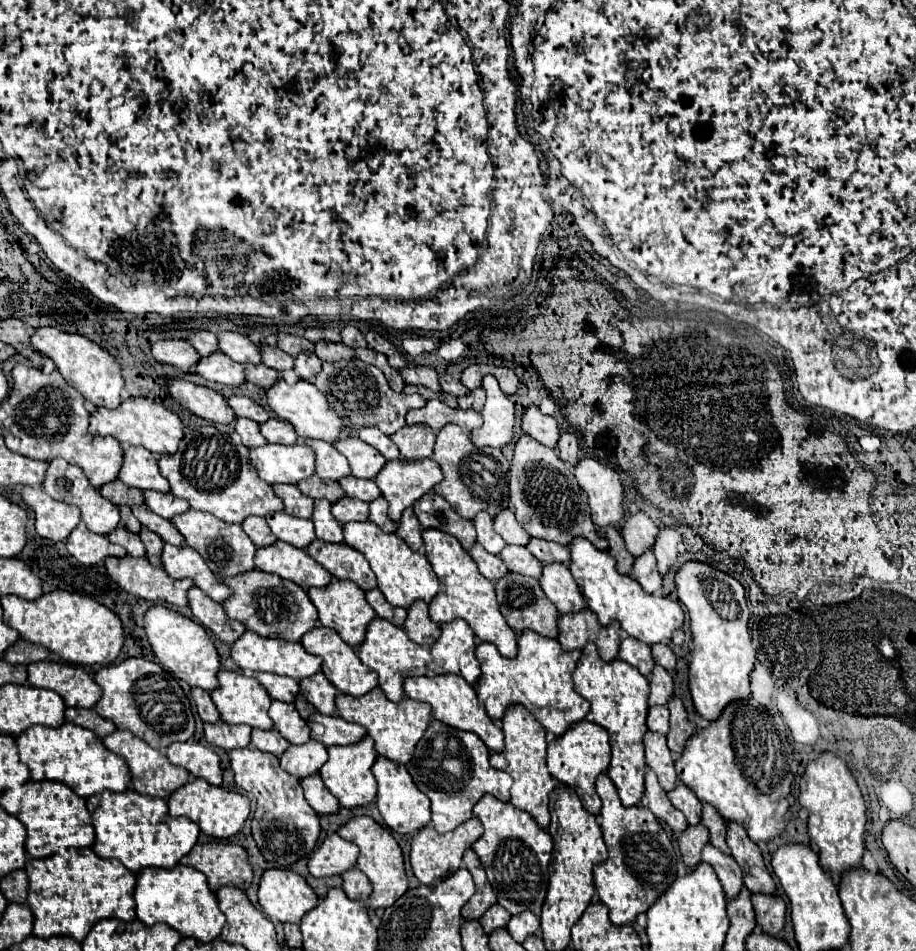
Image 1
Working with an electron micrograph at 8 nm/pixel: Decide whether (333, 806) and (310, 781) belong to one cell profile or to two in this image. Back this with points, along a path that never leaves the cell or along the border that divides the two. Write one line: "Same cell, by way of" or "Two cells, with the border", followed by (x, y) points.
Same cell, by way of (322, 805)

